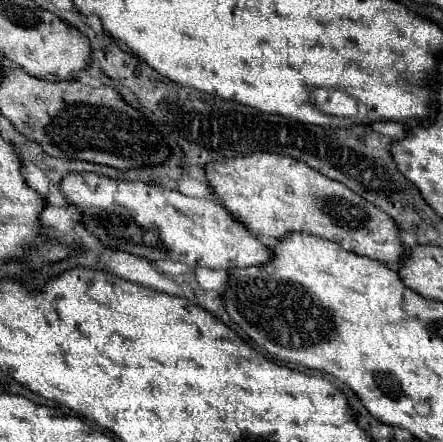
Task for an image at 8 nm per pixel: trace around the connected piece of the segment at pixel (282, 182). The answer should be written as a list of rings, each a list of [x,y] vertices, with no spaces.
[[[256,152],[246,158],[208,164],[206,176],[226,210],[238,220],[244,220],[246,228],[270,246],[278,244],[286,234],[300,232],[334,240],[350,252],[380,260],[394,268],[406,254],[400,228],[386,212],[366,202],[344,184],[322,176],[294,158]]]

